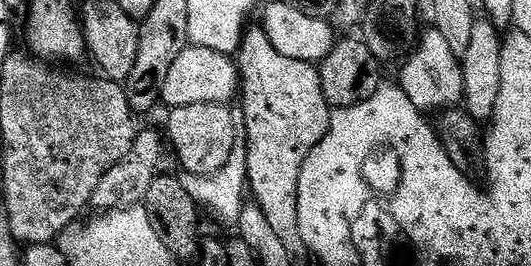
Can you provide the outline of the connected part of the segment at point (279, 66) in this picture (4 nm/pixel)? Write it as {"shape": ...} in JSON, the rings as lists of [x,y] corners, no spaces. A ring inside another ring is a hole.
{"shape":[[[249,26],[240,40],[238,52],[238,70],[241,81],[239,90],[244,95],[242,103],[246,133],[248,134],[250,171],[250,195],[256,198],[256,203],[264,207],[263,214],[268,217],[272,230],[290,229],[290,221],[298,217],[298,160],[302,161],[320,144],[322,137],[332,124],[332,111],[326,97],[322,93],[320,72],[313,64],[306,61],[294,61],[294,57],[282,57],[274,45],[270,45],[270,37],[266,37],[263,26]]]}

